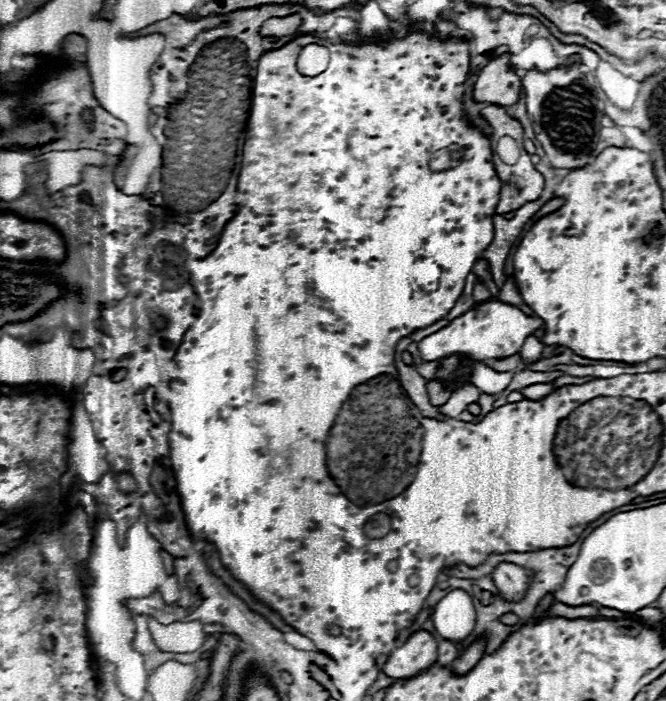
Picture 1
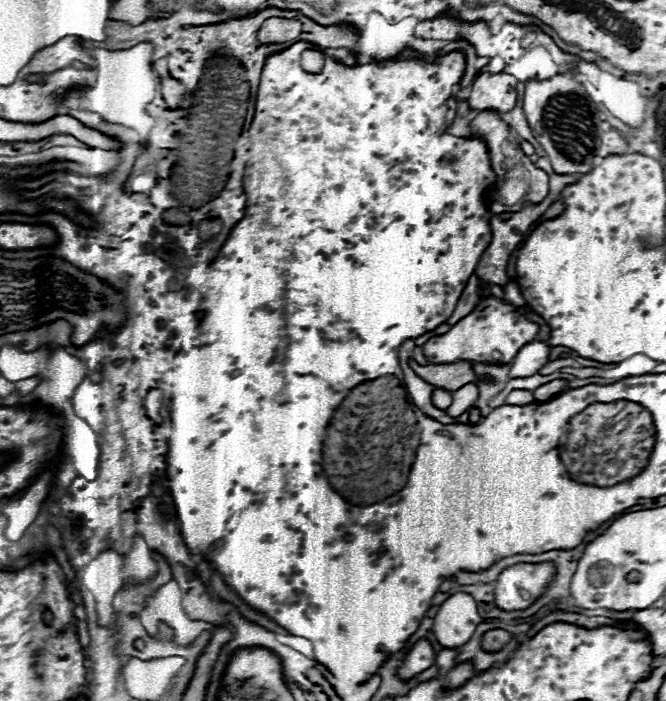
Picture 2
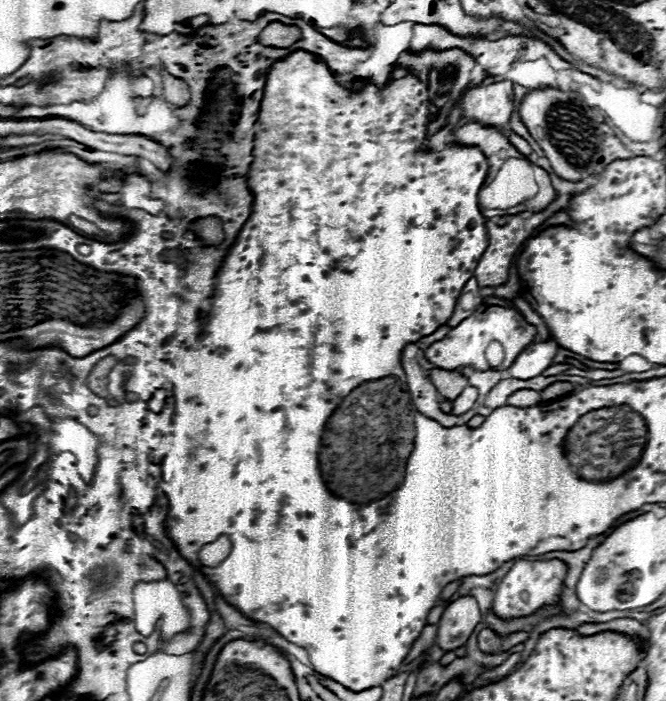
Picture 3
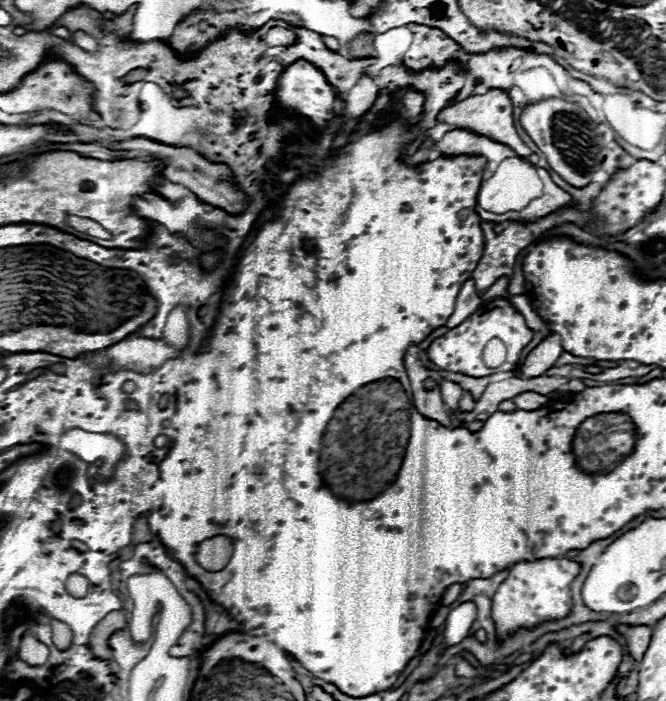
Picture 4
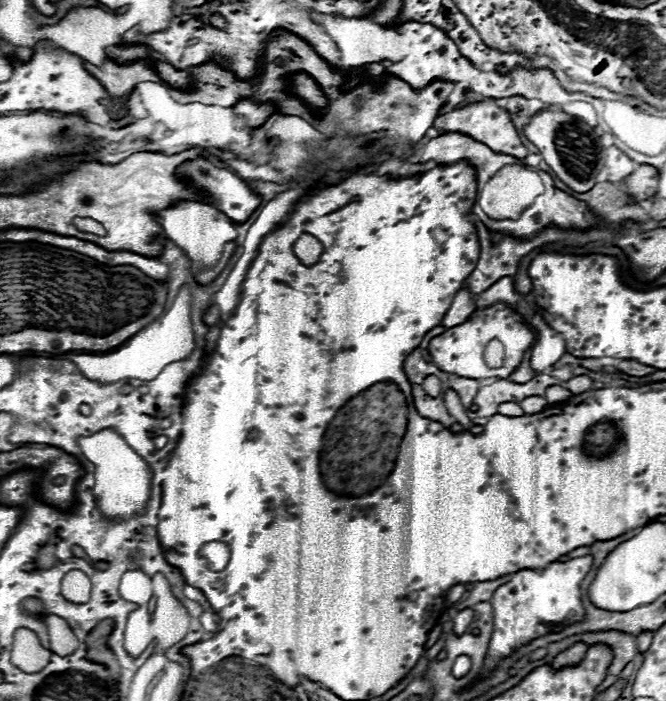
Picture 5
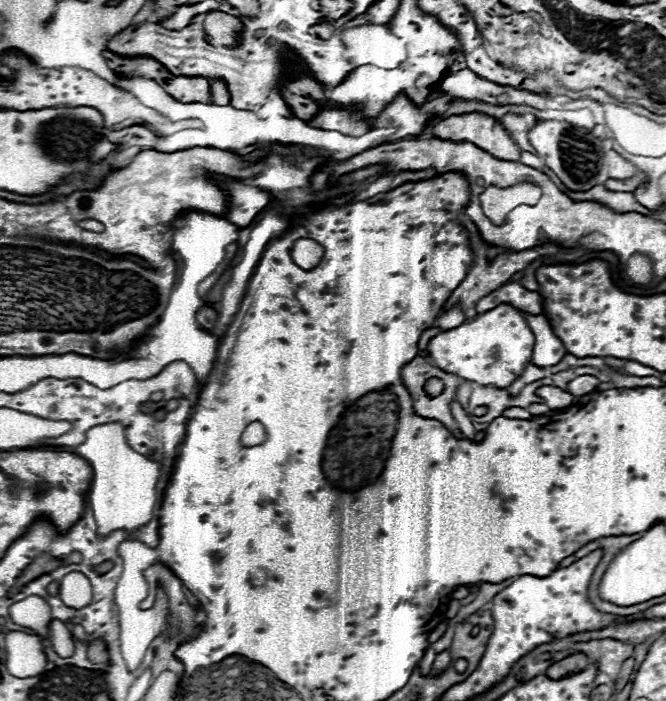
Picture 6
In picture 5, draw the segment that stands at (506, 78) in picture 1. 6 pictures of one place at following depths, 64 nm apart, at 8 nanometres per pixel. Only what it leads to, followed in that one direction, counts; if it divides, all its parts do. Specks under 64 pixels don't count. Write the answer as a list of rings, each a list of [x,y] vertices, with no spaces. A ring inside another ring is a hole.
[[[484,100],[480,104],[472,104],[472,106],[466,106],[466,108],[456,108],[452,112],[446,112],[446,114],[440,114],[436,120],[434,120],[434,128],[442,130],[444,134],[452,134],[452,132],[458,132],[458,134],[464,134],[464,136],[470,136],[472,140],[476,142],[482,142],[486,144],[490,150],[494,152],[500,152],[500,154],[508,154],[508,156],[514,156],[518,160],[522,160],[528,150],[524,148],[524,144],[520,142],[520,136],[516,132],[516,128],[512,126],[510,122],[510,116],[506,110],[498,108],[494,100]]]

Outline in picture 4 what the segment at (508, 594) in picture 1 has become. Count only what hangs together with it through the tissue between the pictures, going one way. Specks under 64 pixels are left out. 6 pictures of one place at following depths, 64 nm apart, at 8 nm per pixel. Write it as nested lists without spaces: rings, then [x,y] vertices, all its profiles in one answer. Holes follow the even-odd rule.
[[[564,558],[516,564],[492,596],[492,618],[498,640],[506,640],[520,628],[536,628],[546,620],[566,618],[572,610],[570,584],[578,574],[580,564]]]

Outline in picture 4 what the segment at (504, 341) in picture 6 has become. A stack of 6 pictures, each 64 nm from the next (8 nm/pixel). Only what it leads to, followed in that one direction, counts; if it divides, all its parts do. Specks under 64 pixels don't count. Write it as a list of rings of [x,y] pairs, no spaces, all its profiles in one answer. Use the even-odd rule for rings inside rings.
[[[494,298],[486,304],[482,304],[472,316],[468,316],[460,326],[448,330],[444,336],[436,338],[430,346],[428,346],[428,356],[430,360],[440,368],[440,370],[450,370],[450,372],[460,372],[466,376],[490,376],[496,372],[512,372],[520,352],[524,350],[524,346],[532,340],[532,330],[526,326],[522,314],[504,298]],[[492,338],[500,338],[506,346],[506,360],[502,366],[498,368],[488,368],[482,360],[482,350],[486,346],[488,340]]]

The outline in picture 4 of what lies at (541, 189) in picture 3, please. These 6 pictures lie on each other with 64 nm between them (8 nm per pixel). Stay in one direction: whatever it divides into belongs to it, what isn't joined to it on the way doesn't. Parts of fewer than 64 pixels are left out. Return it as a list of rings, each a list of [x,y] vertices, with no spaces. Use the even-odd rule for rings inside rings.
[[[536,168],[538,170],[538,176],[542,178],[544,182],[544,194],[536,200],[532,200],[524,210],[516,212],[516,214],[492,214],[492,212],[486,212],[482,208],[476,208],[476,214],[486,220],[486,222],[494,222],[494,224],[500,224],[500,222],[506,222],[506,220],[516,220],[516,222],[536,222],[552,212],[558,212],[562,206],[576,206],[576,202],[572,200],[570,194],[566,194],[564,190],[560,190],[550,174],[544,170],[544,168]]]

